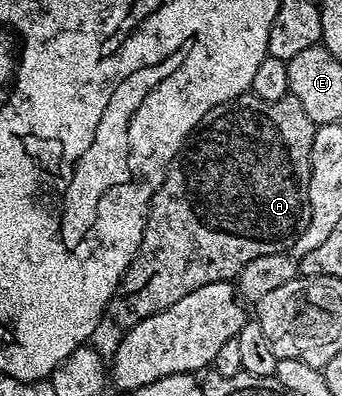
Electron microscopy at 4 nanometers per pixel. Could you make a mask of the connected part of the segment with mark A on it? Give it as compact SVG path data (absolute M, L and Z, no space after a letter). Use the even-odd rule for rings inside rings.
M253 95L235 97L229 103L221 103L213 107L201 119L201 123L191 132L187 139L187 144L179 151L178 157L167 169L165 179L161 187L153 195L151 209L147 212L147 222L145 231L141 235L141 247L137 247L137 255L129 263L125 275L117 283L115 294L111 296L111 301L107 305L106 316L111 317L115 325L120 325L120 330L132 329L137 323L149 319L149 315L157 315L177 299L185 299L189 291L197 291L197 287L205 287L205 283L217 283L218 281L231 281L238 278L241 270L253 263L253 259L261 259L261 255L273 255L274 253L285 253L291 250L297 235L305 231L305 223L309 223L309 175L311 174L311 152L313 151L313 135L317 126L311 122L309 115L305 115L305 107L297 103L297 99L288 96L285 99L277 99L273 103L265 103L265 99L257 99Z

